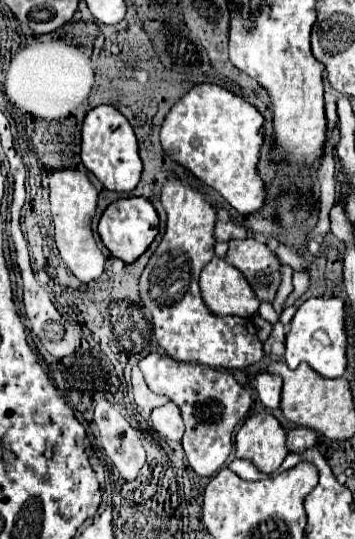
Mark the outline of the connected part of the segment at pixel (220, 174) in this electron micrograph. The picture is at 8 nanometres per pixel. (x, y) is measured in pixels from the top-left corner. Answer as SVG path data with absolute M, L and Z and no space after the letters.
M197 85L193 87L185 97L181 97L169 115L165 117L165 123L161 127L161 143L163 149L183 167L187 167L197 179L201 179L205 185L213 187L223 195L223 199L237 209L241 215L251 215L263 209L265 205L265 183L259 177L257 161L263 145L263 115L245 99L229 93L227 89L219 85Z

